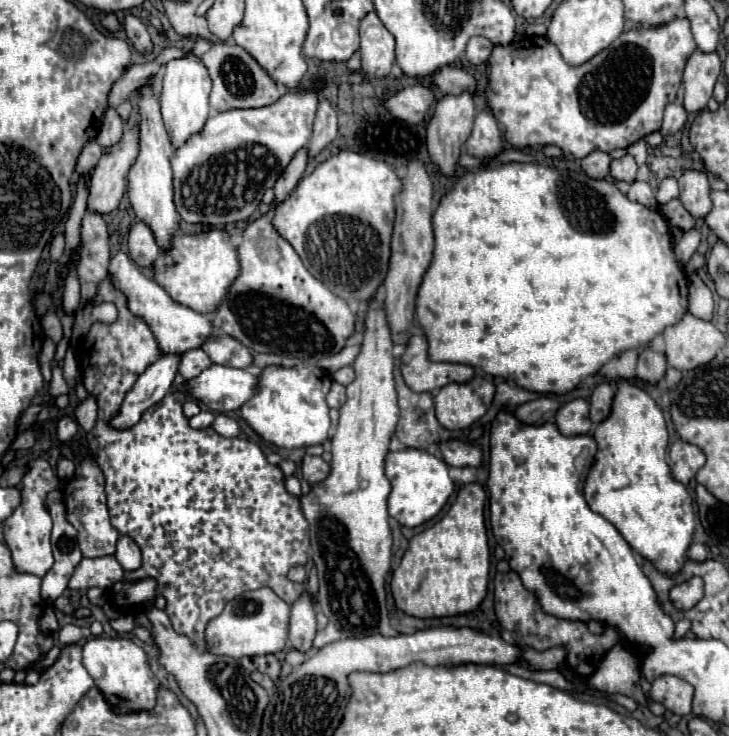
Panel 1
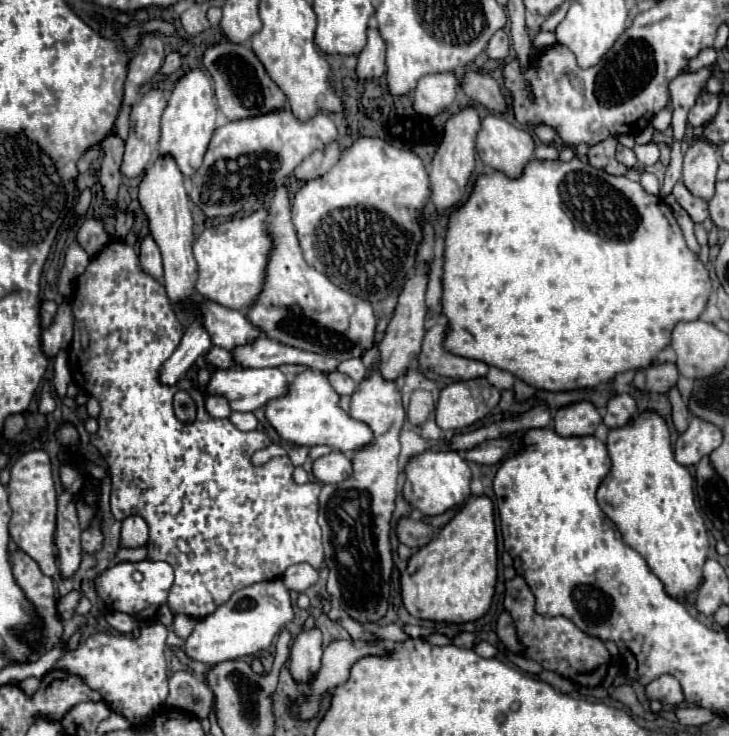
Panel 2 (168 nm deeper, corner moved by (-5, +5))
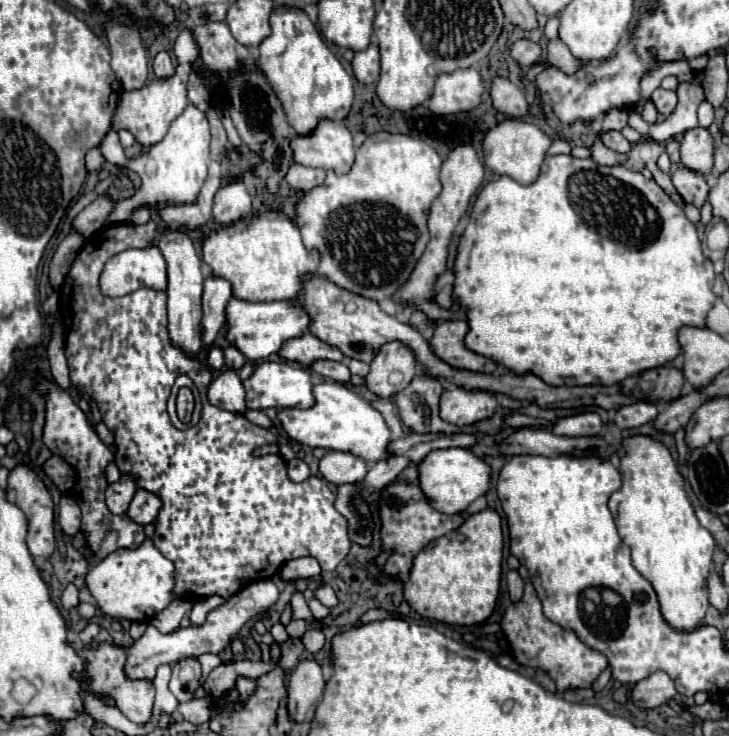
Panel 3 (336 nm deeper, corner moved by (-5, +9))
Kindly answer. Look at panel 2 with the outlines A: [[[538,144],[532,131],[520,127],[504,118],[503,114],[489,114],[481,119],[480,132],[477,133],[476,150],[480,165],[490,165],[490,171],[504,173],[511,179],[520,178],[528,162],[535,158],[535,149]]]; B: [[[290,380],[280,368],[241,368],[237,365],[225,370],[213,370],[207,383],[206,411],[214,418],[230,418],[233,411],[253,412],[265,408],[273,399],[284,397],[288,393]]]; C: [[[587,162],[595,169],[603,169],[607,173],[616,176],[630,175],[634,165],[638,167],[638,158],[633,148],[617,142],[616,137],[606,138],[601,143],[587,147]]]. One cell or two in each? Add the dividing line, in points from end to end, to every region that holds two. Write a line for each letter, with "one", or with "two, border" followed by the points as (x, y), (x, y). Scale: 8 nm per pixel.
A: one
B: two, border (207, 394), (222, 394), (233, 410)
C: two, border (617, 142), (614, 155), (630, 170)

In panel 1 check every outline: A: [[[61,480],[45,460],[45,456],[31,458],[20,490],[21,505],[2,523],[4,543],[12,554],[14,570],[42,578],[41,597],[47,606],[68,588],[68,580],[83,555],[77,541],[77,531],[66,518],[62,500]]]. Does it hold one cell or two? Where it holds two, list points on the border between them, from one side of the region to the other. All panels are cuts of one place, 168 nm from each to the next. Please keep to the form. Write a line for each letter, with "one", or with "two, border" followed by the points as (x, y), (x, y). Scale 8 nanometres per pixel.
A: two, border (58, 489), (45, 497), (51, 519), (53, 563), (42, 578)

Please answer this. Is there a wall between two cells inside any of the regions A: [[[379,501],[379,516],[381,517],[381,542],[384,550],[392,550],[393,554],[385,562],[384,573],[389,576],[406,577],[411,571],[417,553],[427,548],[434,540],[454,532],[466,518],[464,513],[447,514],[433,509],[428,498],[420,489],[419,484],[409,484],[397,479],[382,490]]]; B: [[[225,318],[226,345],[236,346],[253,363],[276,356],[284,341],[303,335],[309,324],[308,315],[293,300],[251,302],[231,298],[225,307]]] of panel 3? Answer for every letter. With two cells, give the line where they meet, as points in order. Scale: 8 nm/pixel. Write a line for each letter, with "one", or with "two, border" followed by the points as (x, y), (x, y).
A: one
B: one

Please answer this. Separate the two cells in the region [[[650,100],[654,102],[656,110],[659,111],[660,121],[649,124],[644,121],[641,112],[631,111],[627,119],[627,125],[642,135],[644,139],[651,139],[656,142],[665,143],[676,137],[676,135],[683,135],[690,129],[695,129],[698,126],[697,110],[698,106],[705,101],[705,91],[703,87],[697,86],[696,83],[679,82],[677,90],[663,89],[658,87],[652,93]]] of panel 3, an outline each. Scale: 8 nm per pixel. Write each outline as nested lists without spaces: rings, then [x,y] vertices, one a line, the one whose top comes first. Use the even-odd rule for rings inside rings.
[[[679,82],[677,95],[678,105],[670,116],[662,117],[657,123],[649,124],[644,121],[641,112],[631,111],[627,125],[640,133],[642,138],[661,143],[695,129],[698,126],[698,106],[705,101],[703,87],[697,86],[696,83]]]
[[[658,87],[652,93],[650,100],[654,102],[654,106],[659,111],[660,117],[670,116],[678,105],[677,90]]]

